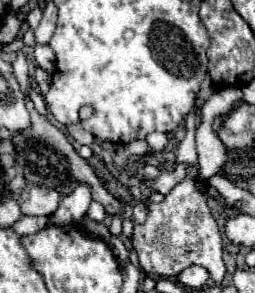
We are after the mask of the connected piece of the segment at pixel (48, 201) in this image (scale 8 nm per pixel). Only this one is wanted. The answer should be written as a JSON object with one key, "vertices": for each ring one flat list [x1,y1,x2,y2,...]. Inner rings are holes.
{"vertices":[[26,186,18,198,18,206,22,214,28,216,50,216,58,208,60,194,56,190,40,188,40,186]]}

